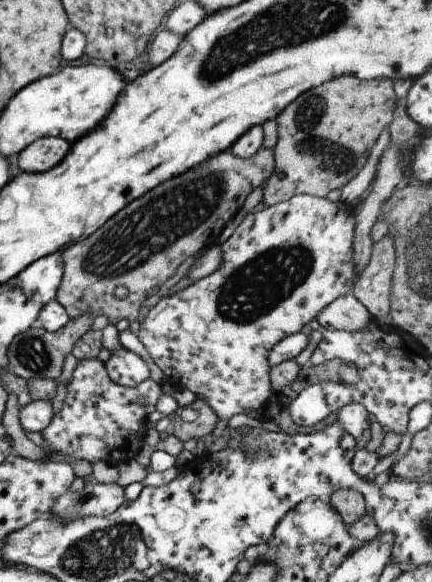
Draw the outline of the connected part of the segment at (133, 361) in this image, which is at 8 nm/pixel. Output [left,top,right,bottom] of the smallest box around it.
[105,346,150,387]

